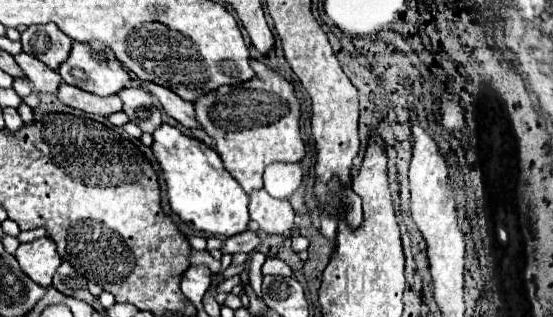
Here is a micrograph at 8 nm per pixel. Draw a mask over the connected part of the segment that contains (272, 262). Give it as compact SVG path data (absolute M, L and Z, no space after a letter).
M267 257L261 271L263 275L291 275L291 267L277 257Z

